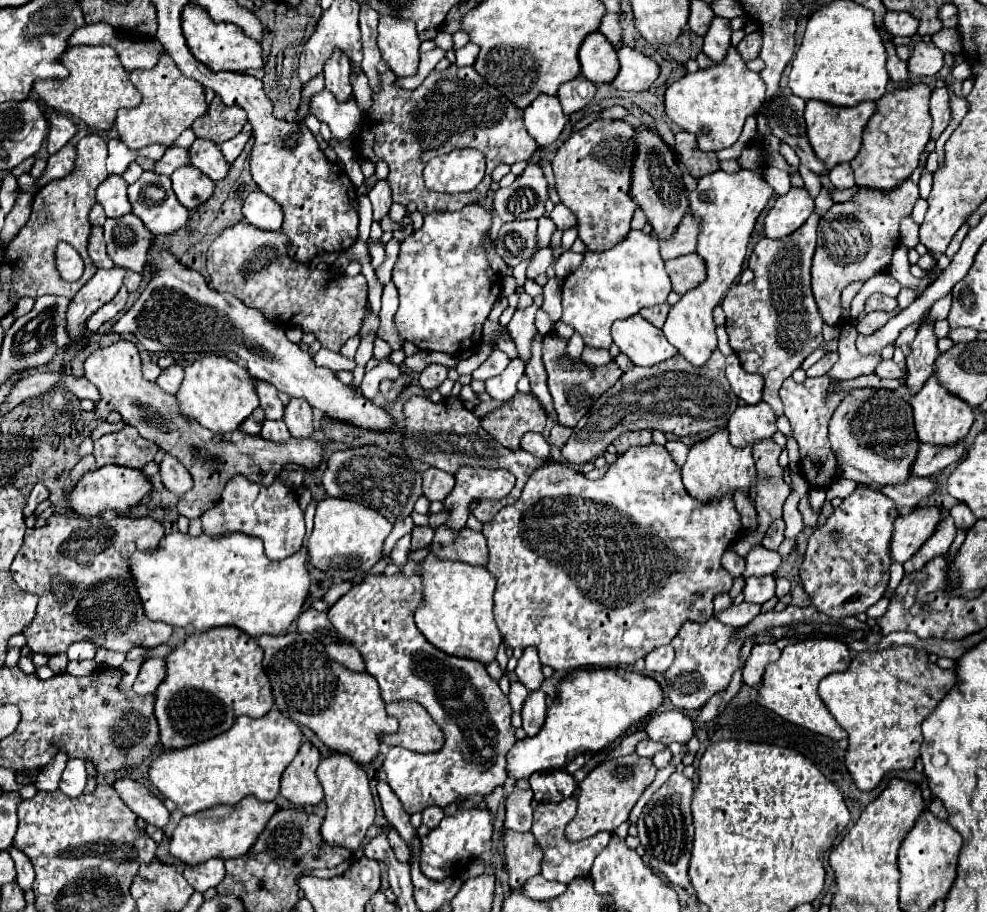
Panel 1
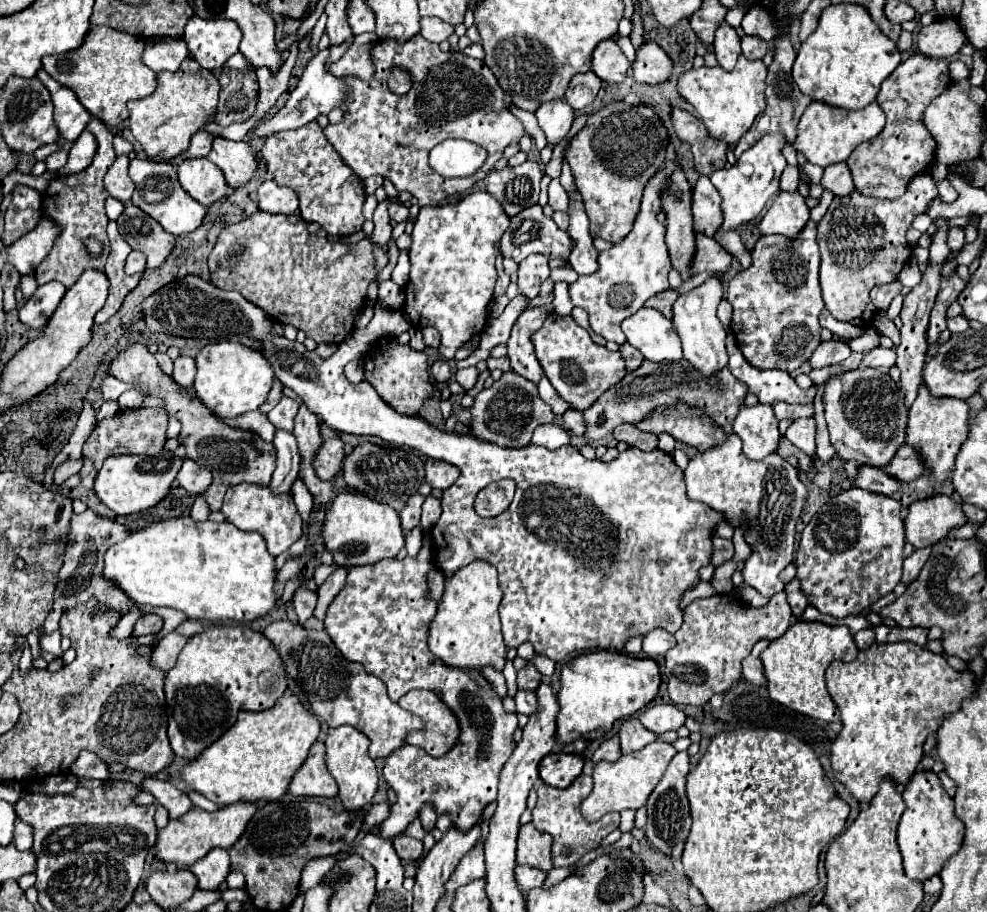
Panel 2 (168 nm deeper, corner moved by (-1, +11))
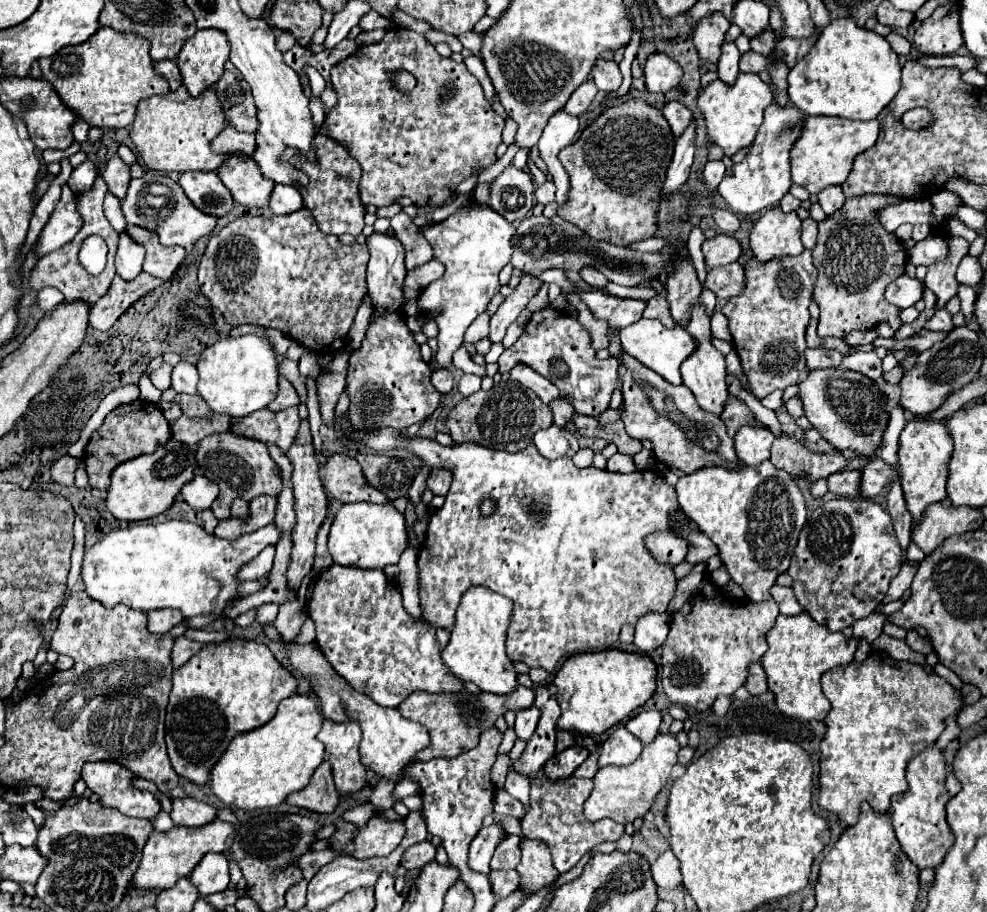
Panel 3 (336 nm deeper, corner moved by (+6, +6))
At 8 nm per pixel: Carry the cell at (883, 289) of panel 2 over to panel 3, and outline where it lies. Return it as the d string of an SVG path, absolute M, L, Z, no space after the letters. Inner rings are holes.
M903 274L885 288L885 300L897 308L909 308L917 300L921 300L921 292L923 292L923 282Z

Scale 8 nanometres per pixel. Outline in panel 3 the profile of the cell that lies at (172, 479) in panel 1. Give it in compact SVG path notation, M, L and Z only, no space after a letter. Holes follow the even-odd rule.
M201 474L193 476L193 480L181 488L183 500L195 510L207 510L211 502L217 498L217 494L219 494L219 488Z

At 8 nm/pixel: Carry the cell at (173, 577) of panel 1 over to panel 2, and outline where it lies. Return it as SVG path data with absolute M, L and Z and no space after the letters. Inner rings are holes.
M190 517L166 519L132 531L124 541L108 547L104 555L104 579L118 585L138 605L162 605L184 611L190 619L206 621L238 621L250 623L264 617L276 603L274 597L274 557L266 551L266 541L260 533L250 533L232 523L198 523Z

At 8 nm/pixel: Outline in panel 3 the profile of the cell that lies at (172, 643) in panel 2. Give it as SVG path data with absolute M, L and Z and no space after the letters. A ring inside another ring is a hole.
M185 636L177 638L175 644L173 644L173 652L171 652L171 662L173 662L173 668L179 668L181 664L185 664L195 652L199 652L201 644L199 642L193 642L193 640L187 640Z

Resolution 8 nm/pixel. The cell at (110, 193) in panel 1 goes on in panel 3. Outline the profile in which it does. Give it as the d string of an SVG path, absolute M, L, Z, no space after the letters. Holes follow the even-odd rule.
M115 154L115 156L107 162L107 166L105 166L105 170L103 170L101 176L103 176L109 192L111 192L113 196L117 196L119 200L123 200L123 196L127 194L131 180L130 167Z

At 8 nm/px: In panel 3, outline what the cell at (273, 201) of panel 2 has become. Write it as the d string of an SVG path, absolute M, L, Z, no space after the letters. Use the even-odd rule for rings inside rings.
M275 184L271 198L269 198L269 210L273 214L291 214L291 212L297 212L299 208L303 208L299 190L295 186Z

